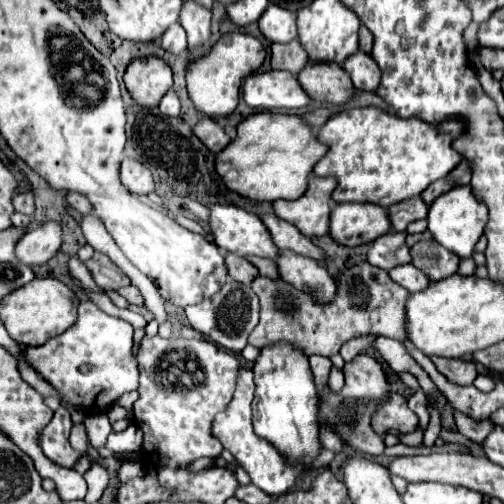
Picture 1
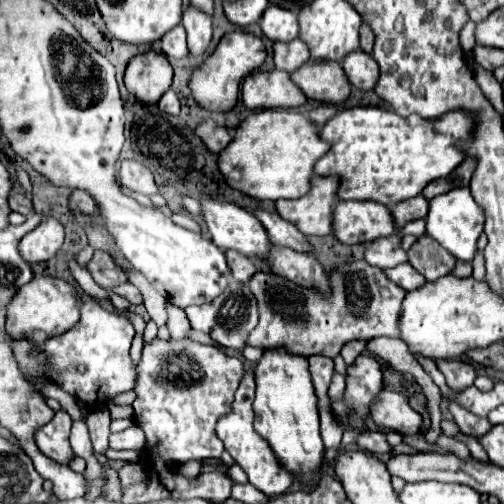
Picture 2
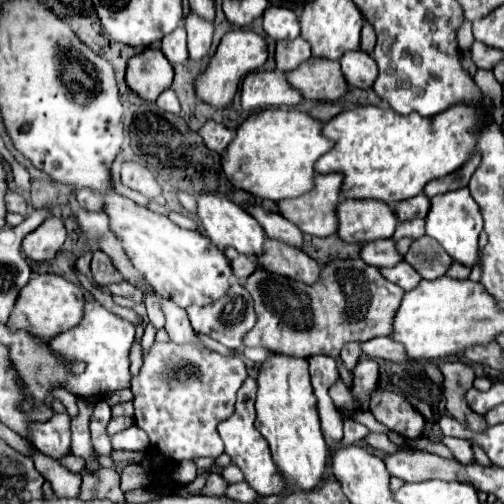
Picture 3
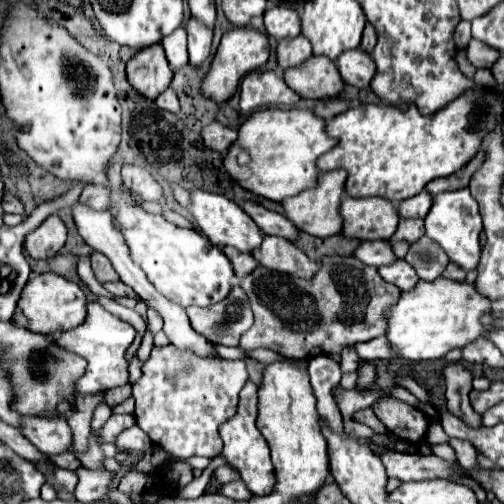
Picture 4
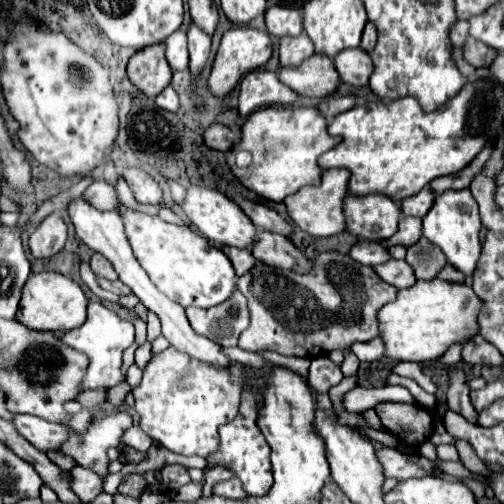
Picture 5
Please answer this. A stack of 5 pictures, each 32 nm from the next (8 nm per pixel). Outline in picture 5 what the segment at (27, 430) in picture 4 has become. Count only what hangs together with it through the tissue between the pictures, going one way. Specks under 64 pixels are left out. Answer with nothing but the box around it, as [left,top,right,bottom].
[14,414,68,452]

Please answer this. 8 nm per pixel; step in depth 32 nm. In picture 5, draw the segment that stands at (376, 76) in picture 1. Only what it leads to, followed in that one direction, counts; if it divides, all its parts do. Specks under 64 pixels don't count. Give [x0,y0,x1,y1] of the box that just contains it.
[334,48,372,86]

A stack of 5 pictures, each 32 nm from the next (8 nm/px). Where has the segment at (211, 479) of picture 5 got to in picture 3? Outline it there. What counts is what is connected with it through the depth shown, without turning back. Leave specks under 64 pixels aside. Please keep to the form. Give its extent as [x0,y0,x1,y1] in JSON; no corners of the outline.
[219,464,244,483]

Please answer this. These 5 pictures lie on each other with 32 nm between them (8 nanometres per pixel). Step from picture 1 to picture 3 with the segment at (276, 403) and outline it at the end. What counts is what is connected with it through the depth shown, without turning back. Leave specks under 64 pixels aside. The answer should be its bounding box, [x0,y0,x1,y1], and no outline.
[256,354,328,490]

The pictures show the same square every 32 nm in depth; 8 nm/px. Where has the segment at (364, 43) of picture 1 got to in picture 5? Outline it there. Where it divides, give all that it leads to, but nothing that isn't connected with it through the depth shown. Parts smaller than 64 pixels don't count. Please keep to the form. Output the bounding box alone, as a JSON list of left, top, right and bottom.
[362,22,376,52]

